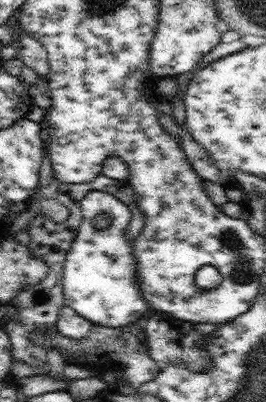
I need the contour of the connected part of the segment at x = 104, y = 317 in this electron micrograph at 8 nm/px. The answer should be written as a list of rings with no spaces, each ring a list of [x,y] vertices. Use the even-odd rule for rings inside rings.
[[[101,190],[88,192],[81,200],[80,207],[81,226],[63,266],[65,305],[97,325],[122,327],[137,323],[147,312],[149,304],[145,302],[137,284],[139,278],[135,270],[135,257],[132,256],[132,242],[125,238],[125,227],[133,214],[119,198]],[[99,214],[109,214],[111,225],[103,229],[95,227],[95,218]]]

